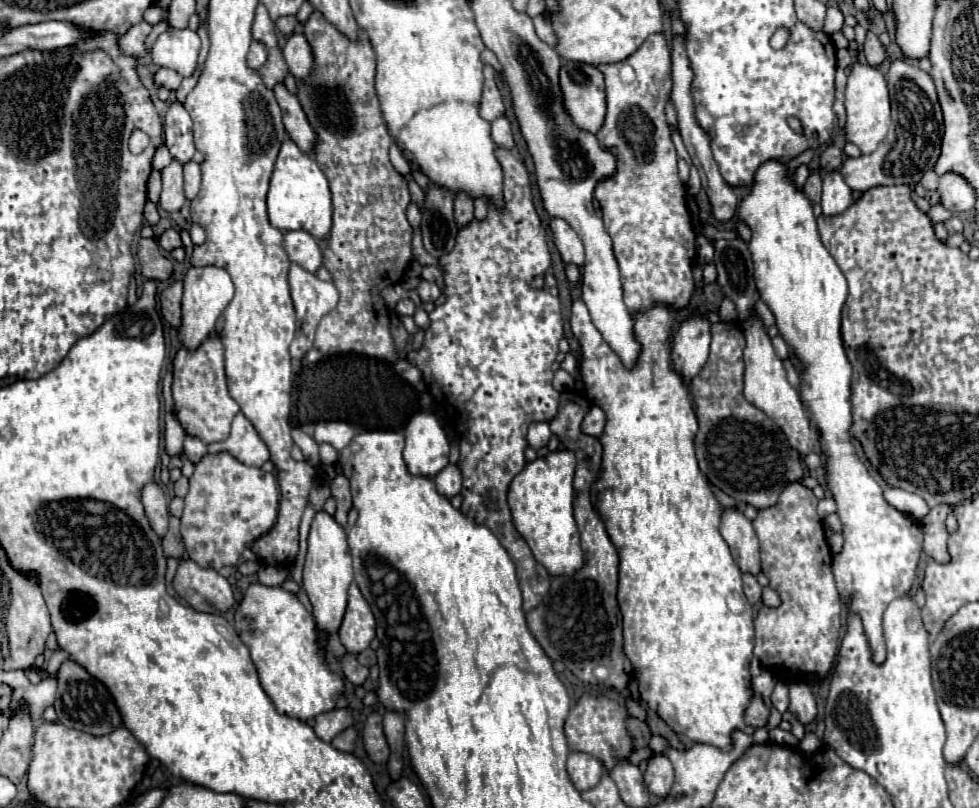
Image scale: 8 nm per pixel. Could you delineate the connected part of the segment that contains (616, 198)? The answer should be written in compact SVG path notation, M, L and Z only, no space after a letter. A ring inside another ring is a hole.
M650 35L634 55L620 63L600 65L600 71L606 79L608 113L604 127L596 137L600 145L616 157L616 171L610 179L598 183L596 199L602 209L604 227L614 243L614 257L620 267L624 303L634 313L646 313L656 305L682 311L690 305L694 293L692 263L696 259L696 233L690 223L690 213L686 207L686 185L678 177L676 149L670 139L670 127L664 115L664 103L672 91L672 63L664 35ZM626 65L634 69L634 79L628 83L620 77L620 69Z

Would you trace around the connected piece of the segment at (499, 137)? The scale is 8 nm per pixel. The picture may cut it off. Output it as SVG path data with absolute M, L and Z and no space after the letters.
M500 117L496 121L492 121L492 139L498 147L502 149L512 149L514 147L514 139L512 139L512 131L510 131L510 123L506 117Z

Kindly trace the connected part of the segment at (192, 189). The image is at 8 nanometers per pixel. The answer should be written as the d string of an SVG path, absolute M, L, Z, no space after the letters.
M190 161L184 165L184 193L186 199L194 199L200 189L200 165Z

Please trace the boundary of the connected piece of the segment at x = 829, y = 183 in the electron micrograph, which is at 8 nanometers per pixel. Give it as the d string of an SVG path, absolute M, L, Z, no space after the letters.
M838 171L826 173L822 183L822 213L824 215L840 215L854 203L852 189L844 183Z

